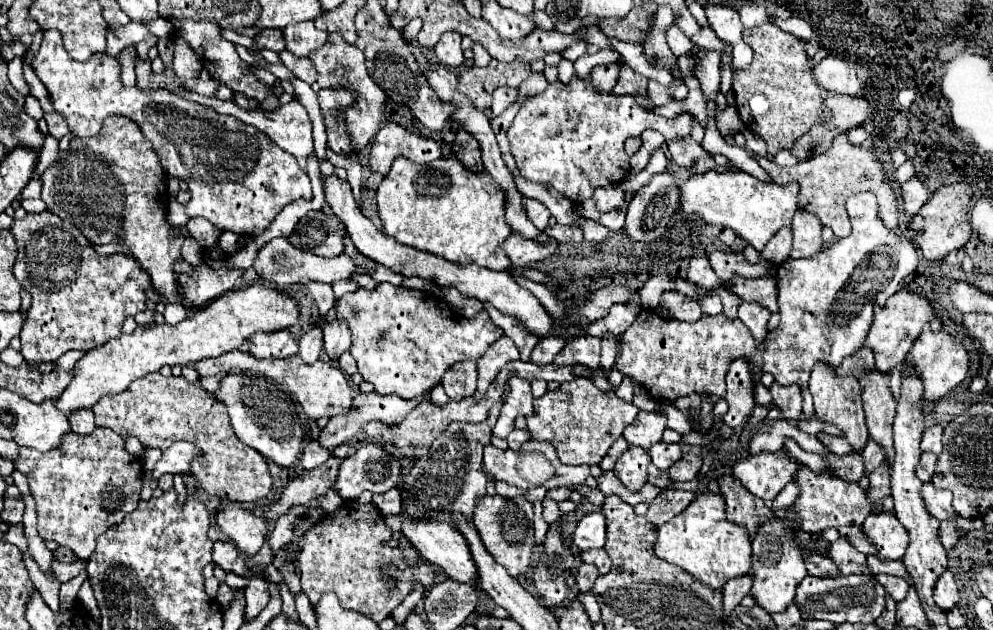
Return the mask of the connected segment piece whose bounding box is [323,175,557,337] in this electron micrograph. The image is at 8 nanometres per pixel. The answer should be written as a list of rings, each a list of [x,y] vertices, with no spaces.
[[[323,175],[323,187],[325,187],[325,205],[345,221],[349,237],[353,239],[355,247],[365,257],[369,257],[375,263],[381,263],[383,267],[389,267],[391,271],[401,273],[405,277],[429,279],[441,287],[455,287],[465,297],[475,297],[483,303],[491,303],[501,313],[521,321],[537,337],[557,333],[557,325],[553,323],[549,313],[543,309],[539,299],[535,295],[531,295],[527,289],[519,287],[507,271],[491,271],[491,269],[481,269],[477,265],[457,267],[457,263],[445,263],[445,259],[441,259],[437,255],[425,255],[425,251],[415,251],[413,247],[405,247],[405,245],[397,243],[395,239],[389,239],[389,235],[385,235],[383,231],[377,231],[377,227],[359,211],[347,181],[341,181],[337,175]]]

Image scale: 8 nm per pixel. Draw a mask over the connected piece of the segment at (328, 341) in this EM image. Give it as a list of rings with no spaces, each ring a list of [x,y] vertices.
[[[333,319],[333,321],[325,323],[325,327],[323,327],[323,343],[325,343],[327,355],[337,359],[341,353],[345,353],[351,347],[349,327],[345,323],[341,323],[341,319]]]

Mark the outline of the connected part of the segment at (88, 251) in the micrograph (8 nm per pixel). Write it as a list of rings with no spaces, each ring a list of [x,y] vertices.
[[[45,209],[41,213],[27,213],[27,217],[23,219],[13,219],[11,231],[19,245],[13,273],[21,287],[25,287],[33,297],[27,311],[27,321],[21,329],[21,353],[29,365],[57,361],[71,349],[99,347],[101,343],[107,343],[109,339],[121,335],[125,317],[145,311],[145,289],[151,285],[149,275],[139,269],[139,263],[135,259],[129,259],[125,255],[97,255],[87,237],[73,223],[69,223],[69,219],[61,219]]]

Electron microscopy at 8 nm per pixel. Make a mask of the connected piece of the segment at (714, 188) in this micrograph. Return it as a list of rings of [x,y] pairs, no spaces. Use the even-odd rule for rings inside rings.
[[[707,171],[703,175],[693,175],[681,185],[681,209],[683,213],[697,213],[705,223],[733,229],[741,239],[761,253],[765,243],[779,229],[791,225],[795,211],[799,211],[797,193],[799,185],[795,181],[787,185],[775,185],[763,183],[741,171]]]

